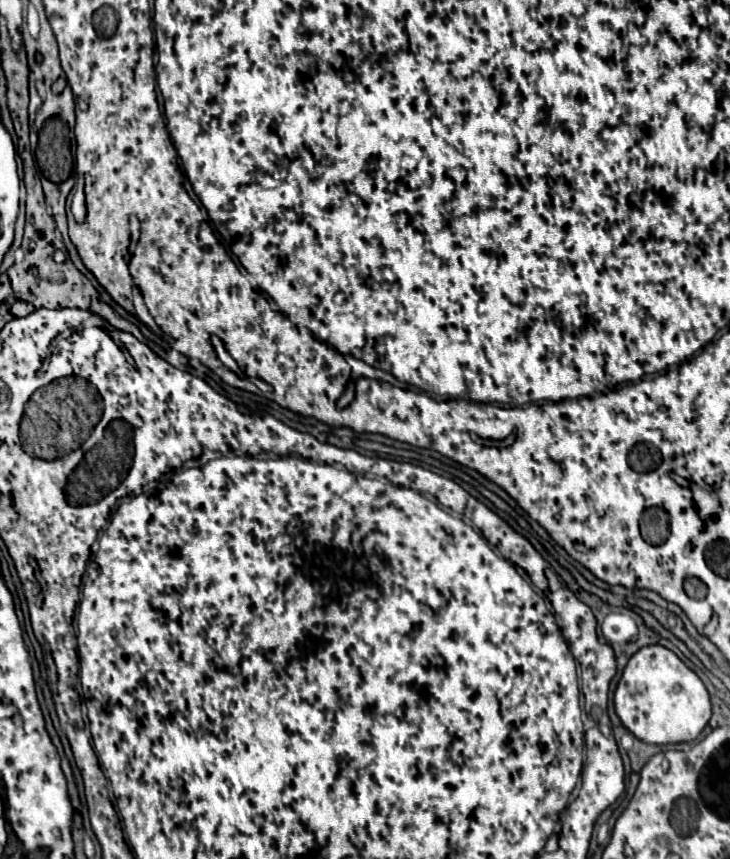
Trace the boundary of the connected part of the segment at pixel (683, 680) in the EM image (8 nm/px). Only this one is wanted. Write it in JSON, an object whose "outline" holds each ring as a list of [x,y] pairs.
{"outline":[[[647,645],[627,663],[615,689],[615,713],[639,741],[653,745],[693,741],[711,719],[709,693],[703,681],[669,649]]]}

